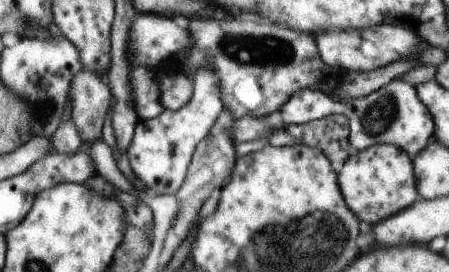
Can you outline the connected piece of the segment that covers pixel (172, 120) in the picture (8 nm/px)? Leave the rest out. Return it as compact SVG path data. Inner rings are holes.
M197 69L192 85L193 97L185 107L176 110L165 108L155 120L139 119L131 145L127 149L131 169L154 195L175 195L179 191L197 145L205 139L221 115L221 89L213 69Z

